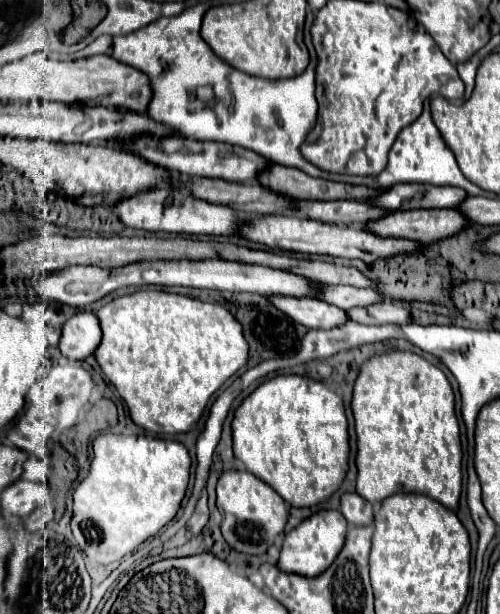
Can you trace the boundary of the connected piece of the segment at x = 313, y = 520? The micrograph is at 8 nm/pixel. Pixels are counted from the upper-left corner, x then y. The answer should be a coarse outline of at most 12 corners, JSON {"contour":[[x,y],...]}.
{"contour":[[320,510],[284,536],[278,568],[322,574],[338,556],[346,520]]}

